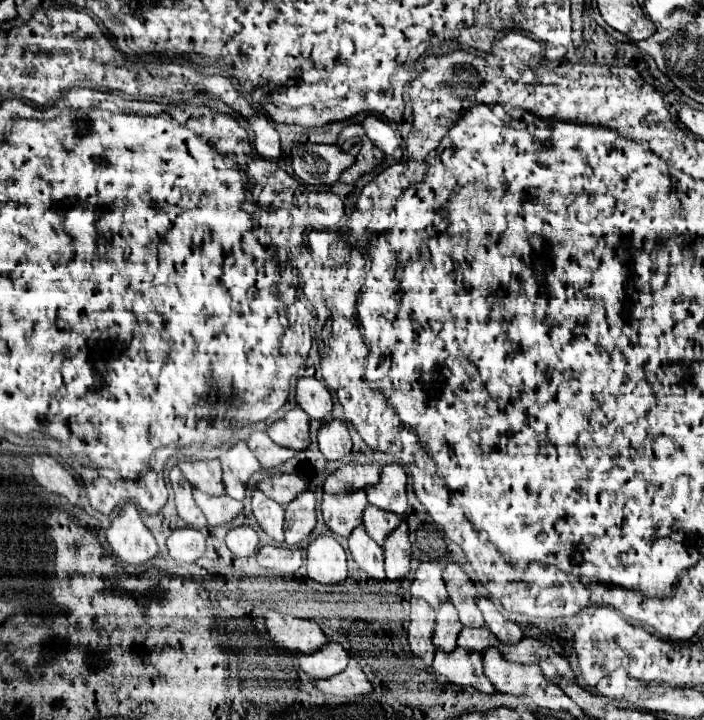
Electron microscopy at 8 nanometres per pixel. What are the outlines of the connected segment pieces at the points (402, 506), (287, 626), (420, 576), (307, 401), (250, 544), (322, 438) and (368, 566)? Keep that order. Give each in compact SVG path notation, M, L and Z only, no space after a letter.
M386 464L382 466L380 482L366 488L368 502L394 512L398 516L404 516L408 510L406 504L406 472L400 464Z
M268 610L264 616L264 628L278 644L278 648L286 648L290 652L316 652L324 642L328 642L326 634L312 620L300 620L294 616L280 614L276 610Z
M420 562L410 590L414 598L420 598L434 608L438 608L442 600L450 600L444 580L442 580L442 568L434 562Z
M302 378L298 382L296 402L312 420L324 422L332 414L332 396L328 388L316 378Z
M240 526L228 532L226 536L226 546L230 548L232 554L244 558L244 548L246 548L246 556L252 556L258 550L258 534L252 526Z
M338 420L326 422L318 432L318 448L326 456L326 460L346 458L352 450L352 440L346 424Z
M358 526L352 536L348 538L348 546L350 546L350 554L356 560L356 564L370 574L376 574L378 580L386 580L384 578L384 552L382 546L378 546L364 530L364 526Z

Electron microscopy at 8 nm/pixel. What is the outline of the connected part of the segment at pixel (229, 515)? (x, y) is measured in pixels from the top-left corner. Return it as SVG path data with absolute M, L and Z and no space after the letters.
M194 490L194 500L196 500L198 508L204 512L204 516L208 518L210 526L230 524L244 508L242 502L238 502L230 496L208 496L200 490Z

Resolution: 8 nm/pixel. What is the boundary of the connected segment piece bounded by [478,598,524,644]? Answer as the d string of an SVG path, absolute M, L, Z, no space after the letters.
M480 598L480 600L478 600L478 608L482 610L482 614L484 614L484 618L486 618L486 626L498 636L498 640L500 640L502 644L506 644L506 642L508 642L508 644L516 644L516 642L520 642L520 640L524 638L522 628L516 626L514 622L508 622L490 600Z

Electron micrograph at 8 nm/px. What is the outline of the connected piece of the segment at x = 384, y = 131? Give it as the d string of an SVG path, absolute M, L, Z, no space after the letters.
M366 116L362 120L362 128L366 132L366 136L388 156L392 158L400 158L400 142L394 134L394 130L390 128L388 122L376 118L376 116Z

